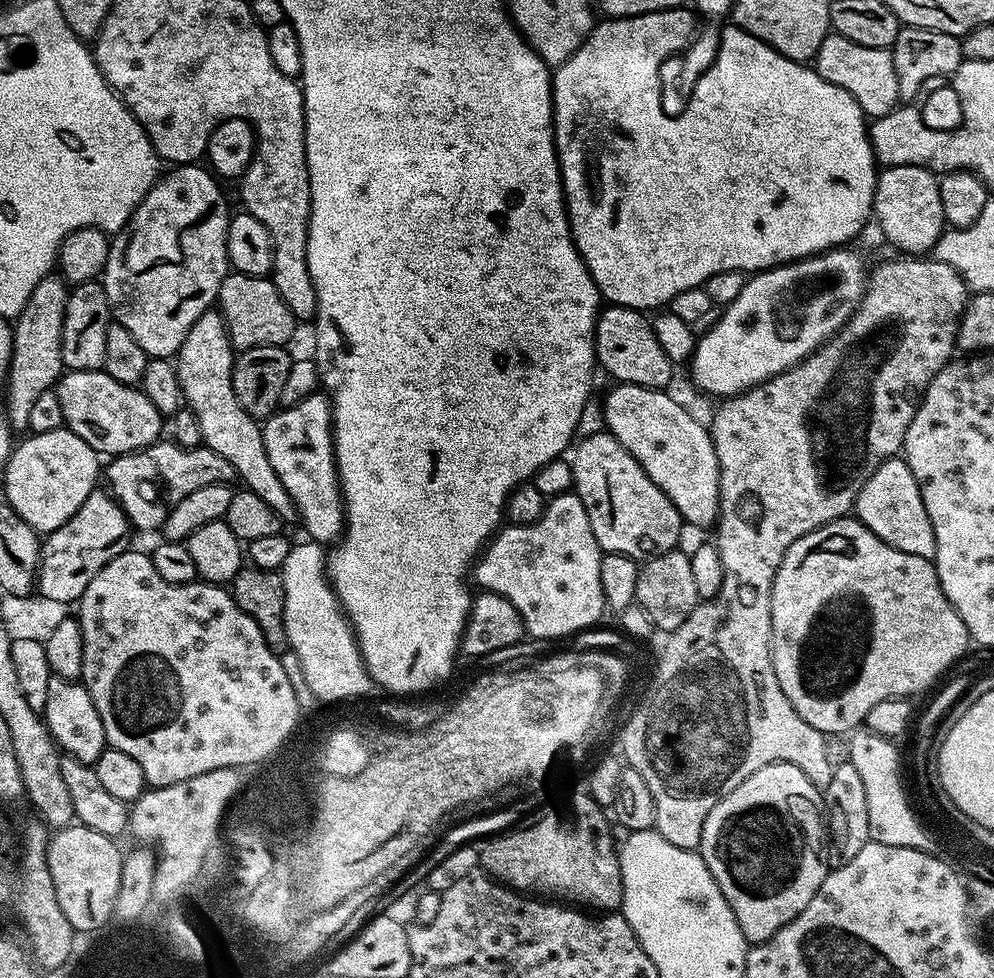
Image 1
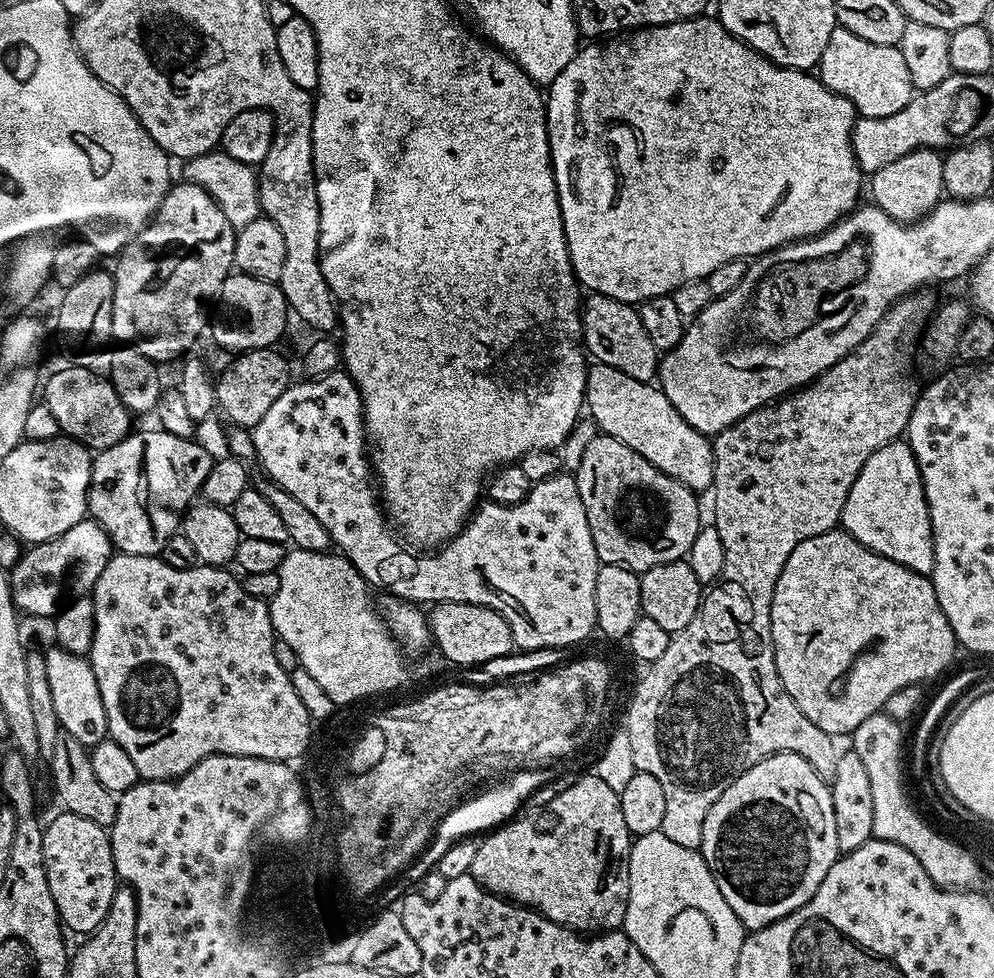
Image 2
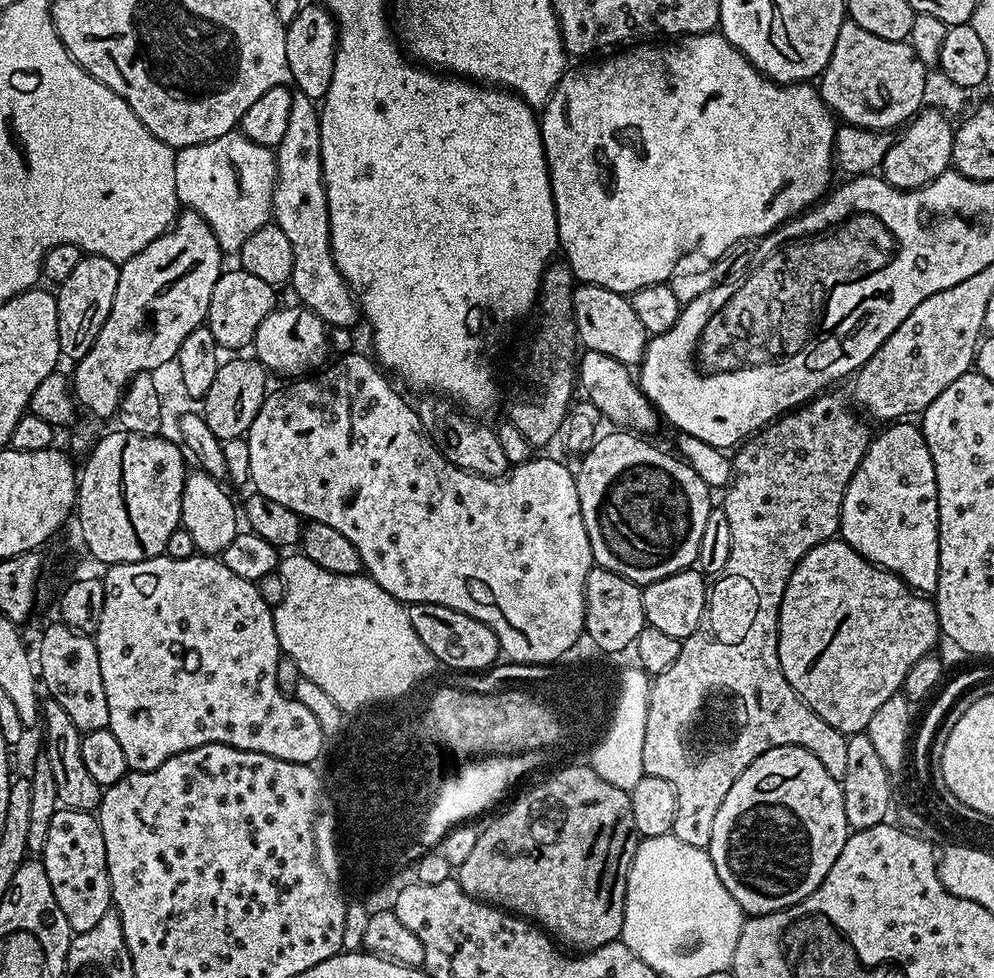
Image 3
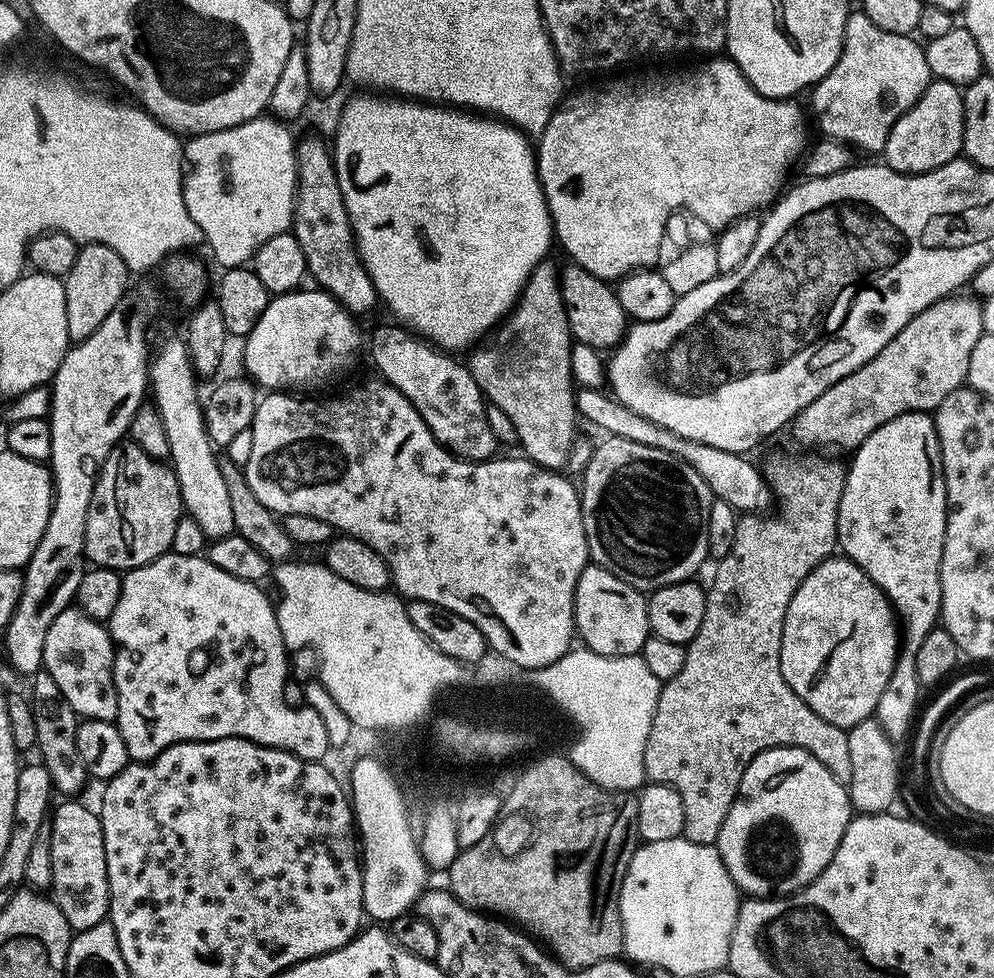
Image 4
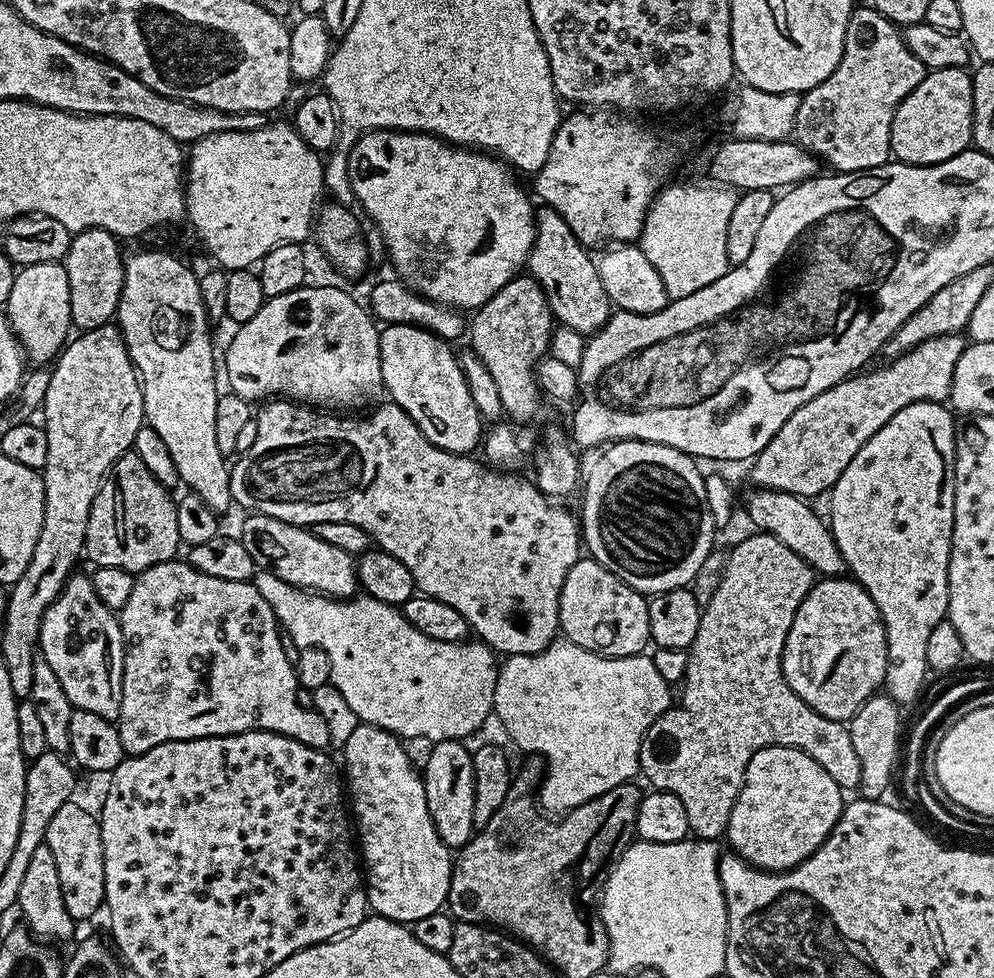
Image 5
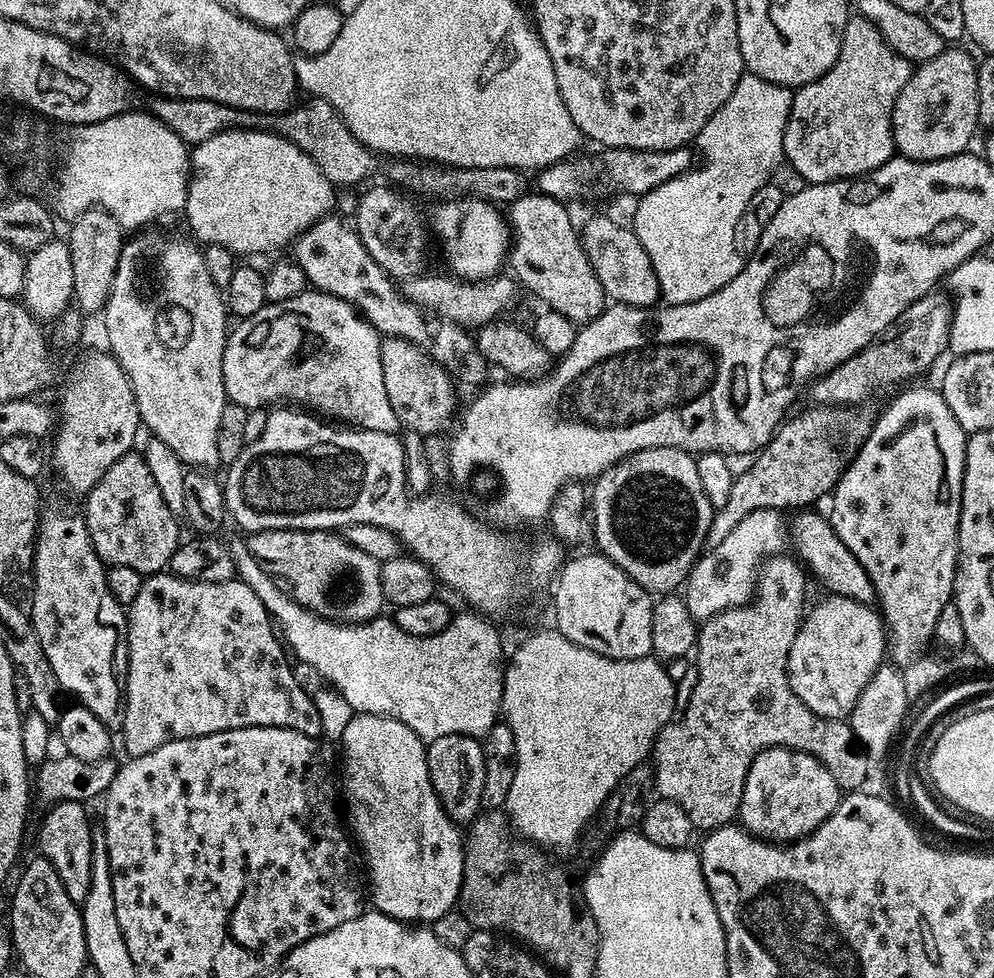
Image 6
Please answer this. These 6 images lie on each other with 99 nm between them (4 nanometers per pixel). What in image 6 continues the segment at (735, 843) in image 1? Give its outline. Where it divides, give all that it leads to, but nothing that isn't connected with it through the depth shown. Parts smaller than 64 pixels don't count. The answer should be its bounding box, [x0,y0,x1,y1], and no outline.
[738,748,842,842]

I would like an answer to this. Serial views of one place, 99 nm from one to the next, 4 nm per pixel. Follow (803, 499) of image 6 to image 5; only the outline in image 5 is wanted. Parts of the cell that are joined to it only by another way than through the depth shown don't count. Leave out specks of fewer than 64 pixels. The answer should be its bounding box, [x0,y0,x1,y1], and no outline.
[751,334,965,498]

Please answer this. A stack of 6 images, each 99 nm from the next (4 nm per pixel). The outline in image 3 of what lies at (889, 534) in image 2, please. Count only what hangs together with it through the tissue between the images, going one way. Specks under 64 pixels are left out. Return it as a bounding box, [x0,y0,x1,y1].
[839,422,940,594]

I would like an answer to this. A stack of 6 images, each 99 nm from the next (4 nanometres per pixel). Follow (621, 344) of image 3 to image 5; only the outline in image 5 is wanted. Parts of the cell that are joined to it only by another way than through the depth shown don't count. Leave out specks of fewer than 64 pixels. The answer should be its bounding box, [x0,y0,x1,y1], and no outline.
[527,206,614,334]

